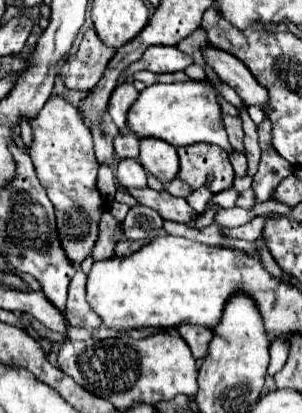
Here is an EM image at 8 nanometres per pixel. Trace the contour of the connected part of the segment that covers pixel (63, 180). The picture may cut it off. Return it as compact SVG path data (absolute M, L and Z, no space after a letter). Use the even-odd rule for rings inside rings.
M50 97L42 111L30 121L30 127L34 139L28 145L28 153L32 157L36 177L54 205L60 245L64 245L68 259L72 259L74 265L80 265L98 241L98 223L108 207L108 201L96 187L98 161L94 157L92 133L78 109L62 97Z

